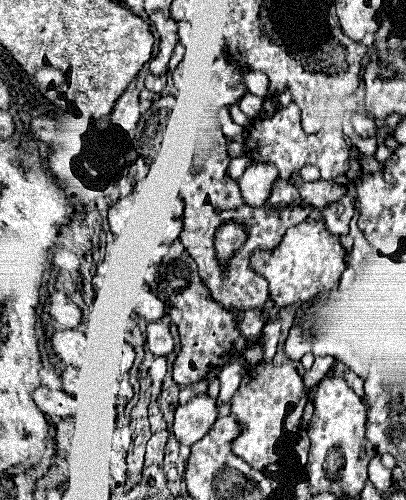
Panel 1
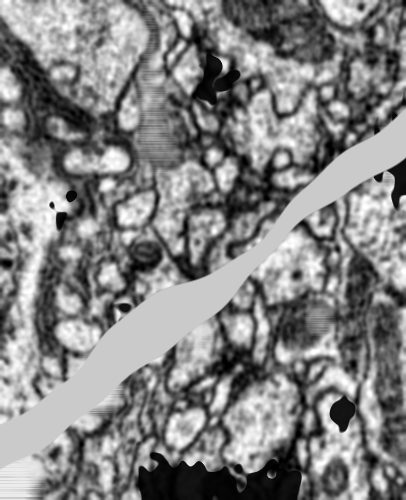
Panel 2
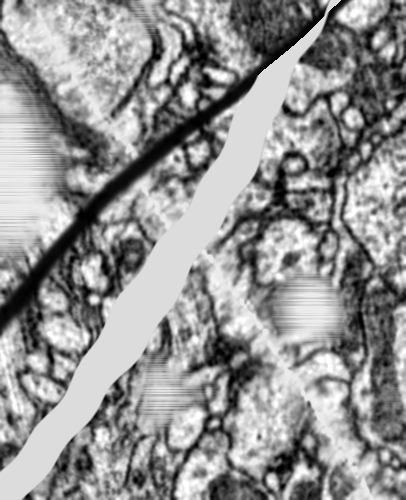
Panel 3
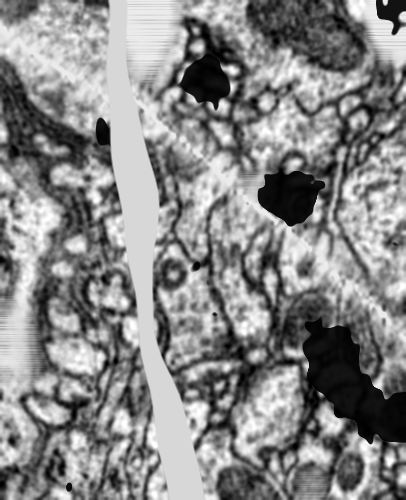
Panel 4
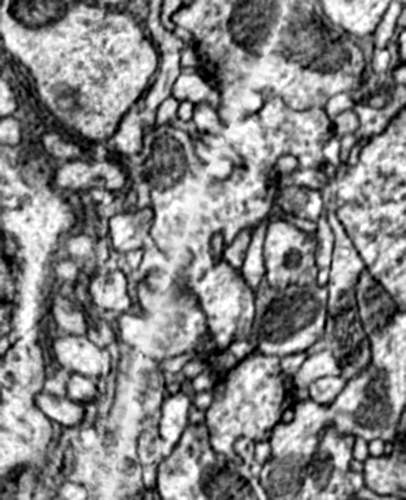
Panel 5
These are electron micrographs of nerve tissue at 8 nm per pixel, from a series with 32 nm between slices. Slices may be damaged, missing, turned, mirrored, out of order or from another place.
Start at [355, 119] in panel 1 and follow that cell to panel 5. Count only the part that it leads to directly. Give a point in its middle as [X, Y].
[346, 123]

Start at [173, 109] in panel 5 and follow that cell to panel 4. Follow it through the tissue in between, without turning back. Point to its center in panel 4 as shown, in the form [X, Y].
[175, 96]

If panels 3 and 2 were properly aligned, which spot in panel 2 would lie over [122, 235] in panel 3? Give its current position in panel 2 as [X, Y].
[138, 239]

